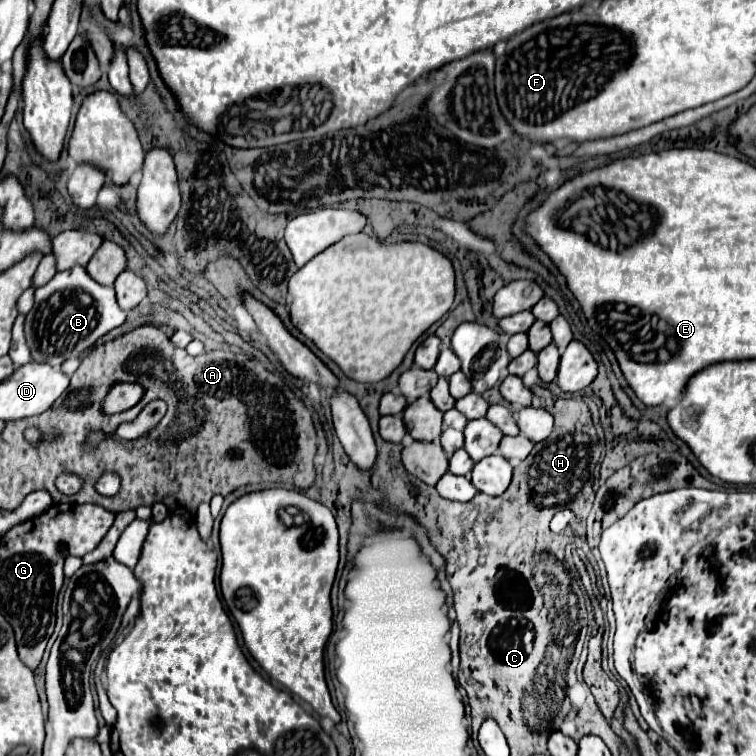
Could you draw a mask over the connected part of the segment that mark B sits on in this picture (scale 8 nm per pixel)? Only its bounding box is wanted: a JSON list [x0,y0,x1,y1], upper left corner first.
[24,266,126,368]

